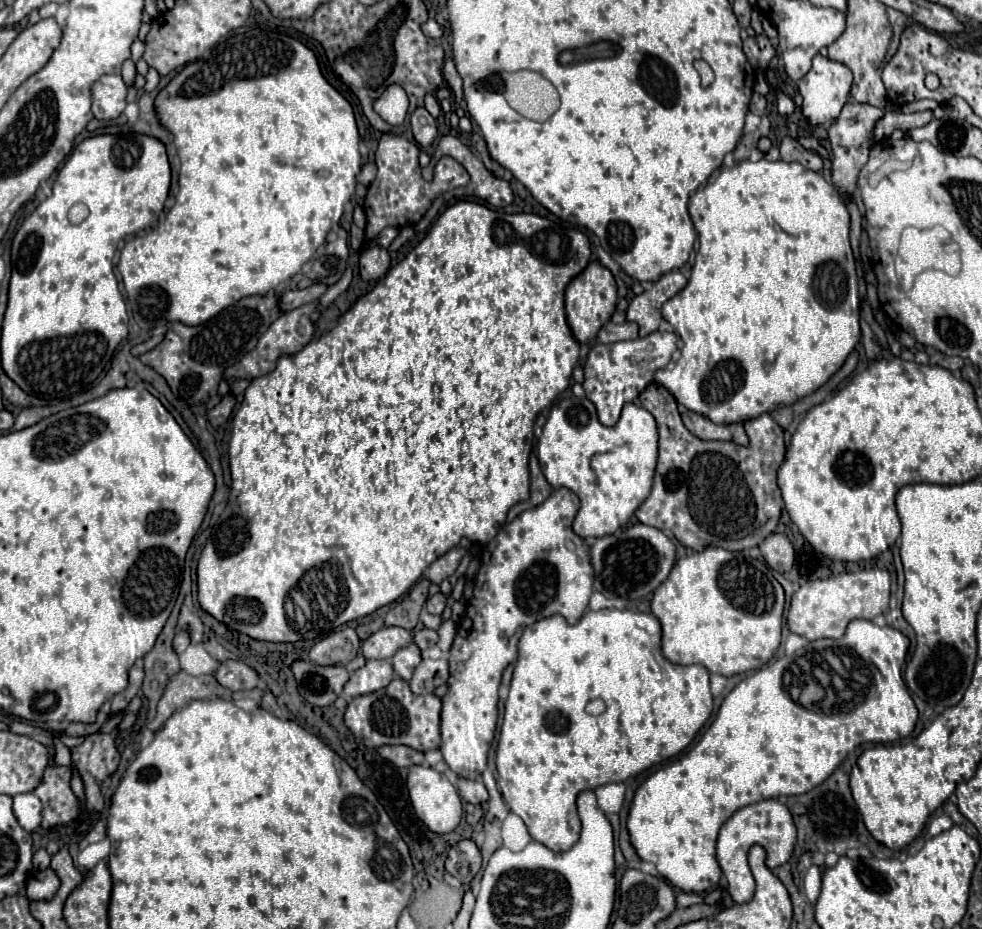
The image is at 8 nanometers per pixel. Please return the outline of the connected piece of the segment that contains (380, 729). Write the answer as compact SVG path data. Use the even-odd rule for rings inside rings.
M394 677L388 687L354 697L344 713L344 723L366 747L410 745L422 753L440 745L440 699L436 695L414 695L408 683Z

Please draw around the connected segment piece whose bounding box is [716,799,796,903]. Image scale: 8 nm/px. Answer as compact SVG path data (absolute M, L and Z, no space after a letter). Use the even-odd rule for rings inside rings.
M766 799L754 805L738 809L720 829L716 843L716 859L722 867L722 873L728 879L728 891L736 903L748 903L754 897L756 881L748 865L748 849L752 845L762 845L768 853L768 867L778 867L786 863L794 851L796 843L796 825L792 813L778 799Z

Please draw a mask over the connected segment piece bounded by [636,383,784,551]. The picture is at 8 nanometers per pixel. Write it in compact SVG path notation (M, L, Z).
M650 383L640 393L640 403L654 415L660 433L660 455L652 493L636 509L640 523L670 529L684 547L702 551L710 545L728 545L726 549L732 549L734 541L752 535L774 515L780 517L782 495L776 483L776 473L784 463L784 433L770 415L760 415L744 423L750 445L738 445L736 455L734 443L700 441L690 435L680 419L674 397L660 383Z

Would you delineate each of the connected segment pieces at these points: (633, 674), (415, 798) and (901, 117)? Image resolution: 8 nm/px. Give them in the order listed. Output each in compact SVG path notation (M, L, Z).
M620 609L586 611L584 617L576 625L568 625L566 619L562 619L560 615L552 615L548 619L540 619L538 623L532 623L530 627L526 627L518 641L518 661L516 661L514 675L512 675L510 695L506 699L506 711L504 711L504 725L500 729L496 749L497 784L502 791L504 801L508 803L510 813L516 813L524 821L532 839L536 839L538 843L542 843L544 847L548 847L552 851L568 851L580 839L580 819L578 819L578 811L576 811L578 793L592 791L606 783L622 783L622 781L678 755L682 749L686 749L694 741L696 733L710 719L710 715L712 715L712 693L710 693L710 681L708 681L706 667L702 667L702 665L682 667L682 665L674 665L668 659L664 659L664 655L660 651L660 623L650 613L634 613L634 611L620 611Z
M414 765L414 767L410 767L406 785L408 785L410 801L412 801L412 807L418 815L418 819L422 819L430 831L444 835L458 827L460 817L462 817L462 801L460 801L456 787L442 773L438 773L436 769L432 769L428 765Z
M888 111L878 123L876 123L876 129L874 129L874 137L876 141L882 141L882 139L888 139L892 135L894 129L902 129L902 131L910 131L910 129L916 129L916 127L924 127L926 123L930 123L934 119L934 113L932 111L922 111L922 113L894 113L894 111Z

